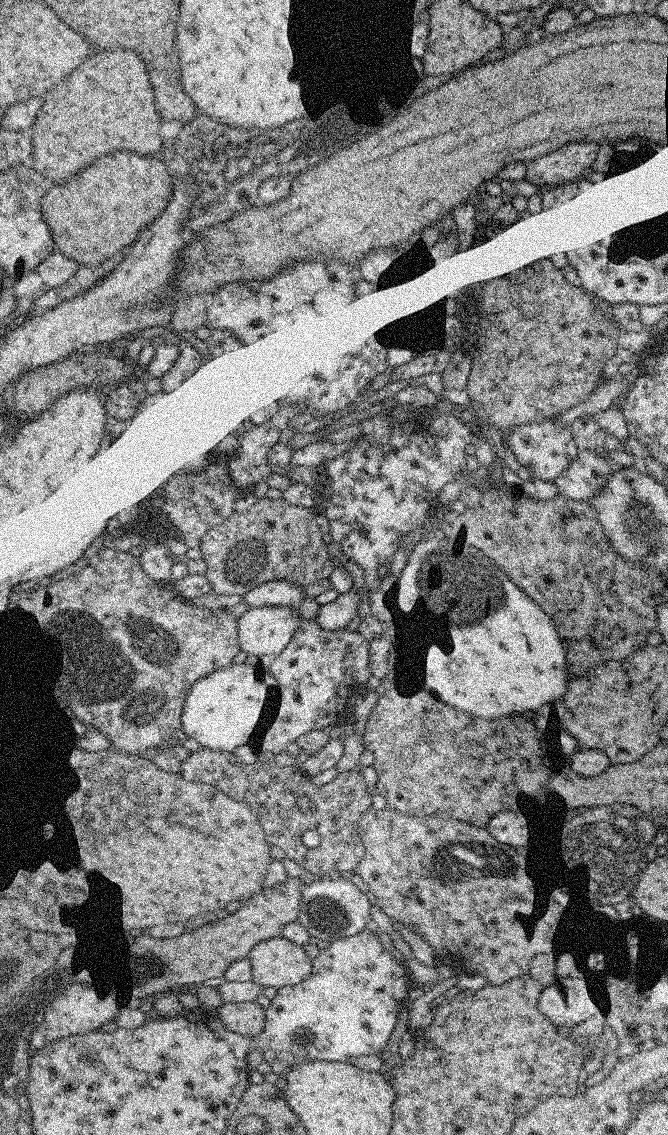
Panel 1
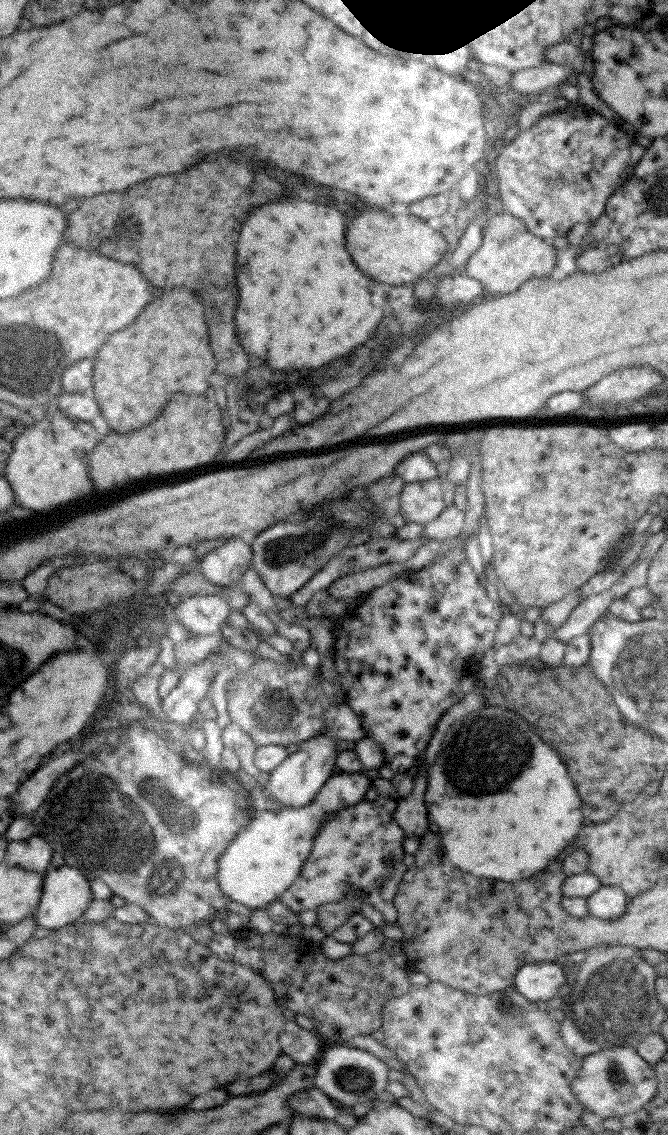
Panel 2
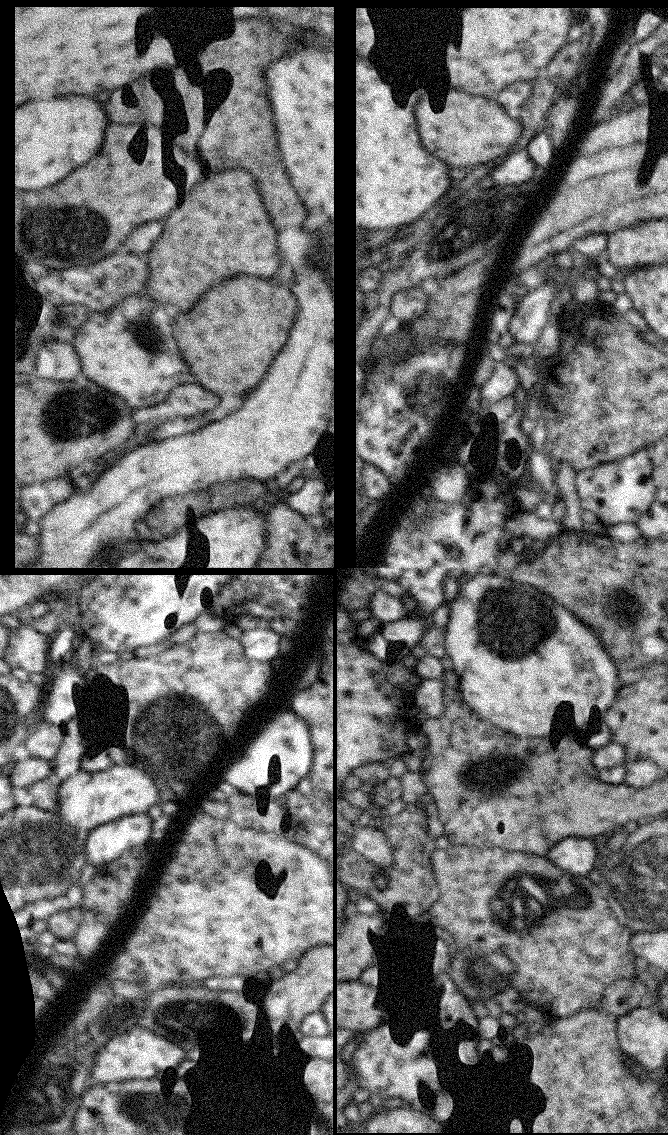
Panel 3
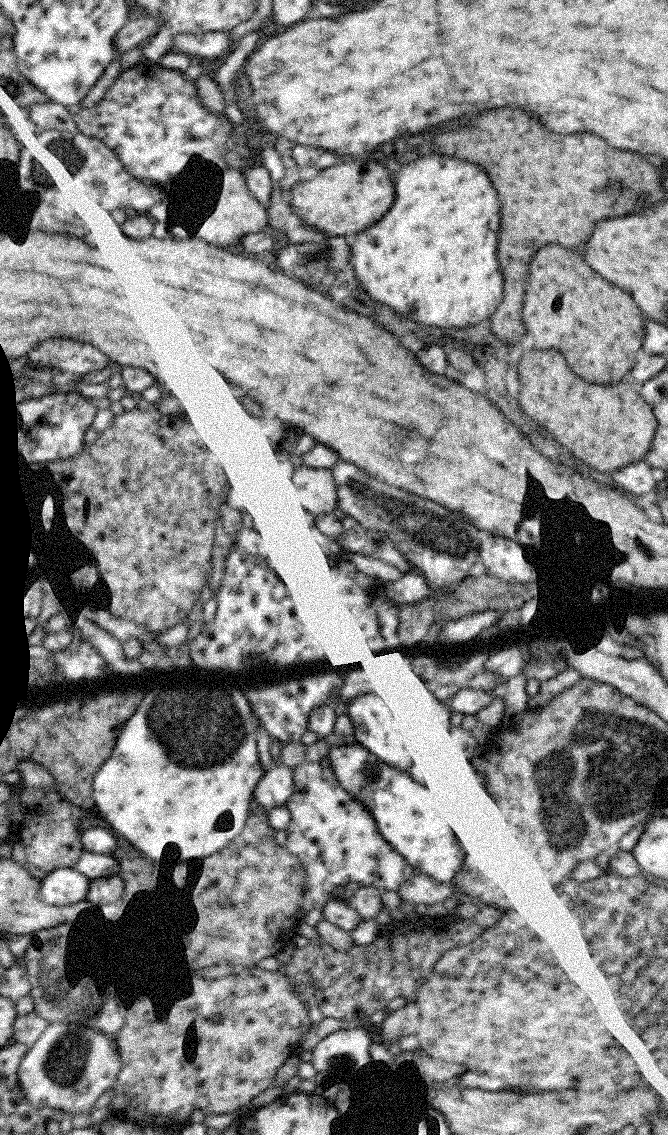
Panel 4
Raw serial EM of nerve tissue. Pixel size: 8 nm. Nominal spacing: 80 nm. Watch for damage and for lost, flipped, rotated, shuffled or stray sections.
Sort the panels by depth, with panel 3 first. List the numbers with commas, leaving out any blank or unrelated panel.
3, 1, 2, 4

